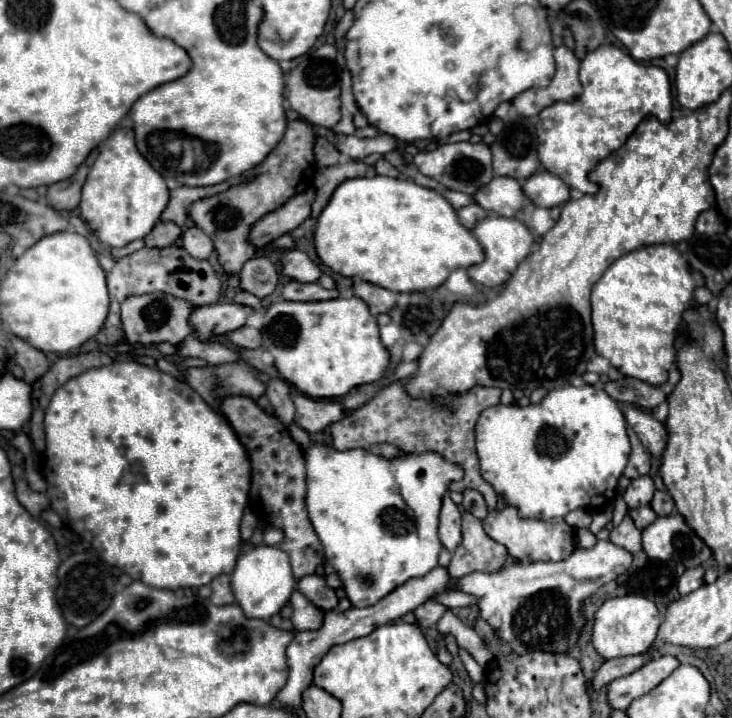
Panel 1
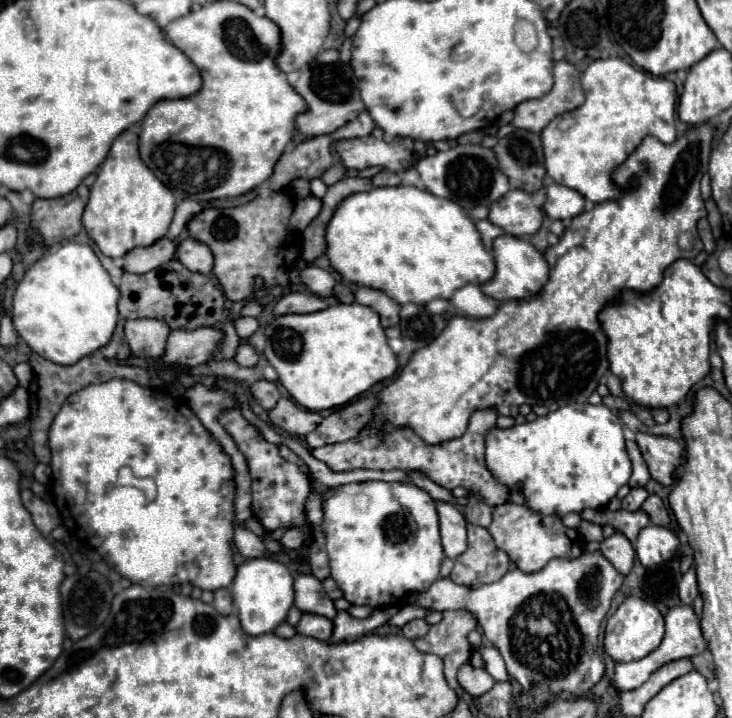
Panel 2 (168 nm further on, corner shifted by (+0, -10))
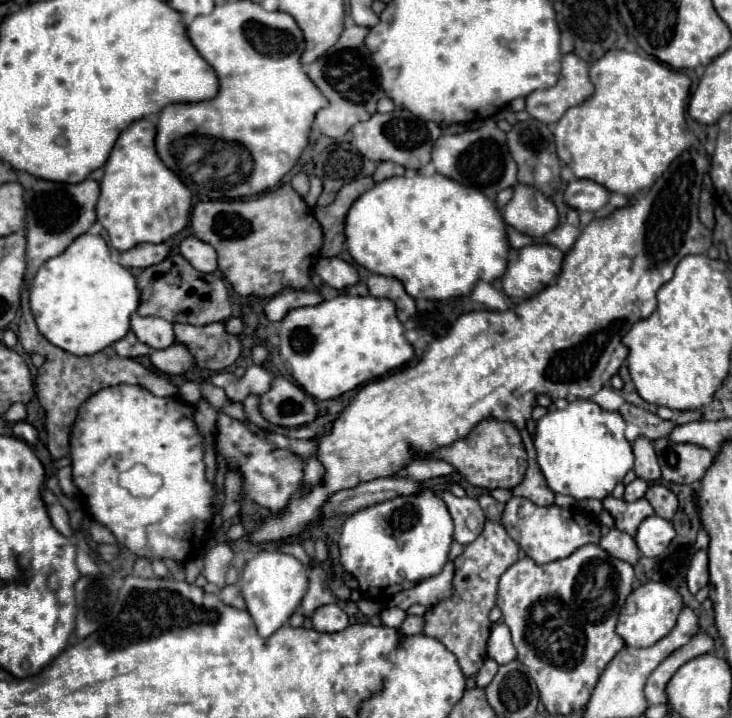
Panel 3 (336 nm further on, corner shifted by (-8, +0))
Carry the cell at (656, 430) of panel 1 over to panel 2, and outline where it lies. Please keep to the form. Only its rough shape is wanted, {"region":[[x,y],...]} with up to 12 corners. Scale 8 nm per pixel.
{"region":[[636,434],[660,484],[672,484],[684,446],[668,436]]}

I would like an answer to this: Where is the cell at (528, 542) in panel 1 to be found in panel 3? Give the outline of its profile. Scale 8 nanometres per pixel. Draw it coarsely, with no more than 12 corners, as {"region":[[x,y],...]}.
{"region":[[508,500],[502,526],[536,564],[600,540],[588,514]]}

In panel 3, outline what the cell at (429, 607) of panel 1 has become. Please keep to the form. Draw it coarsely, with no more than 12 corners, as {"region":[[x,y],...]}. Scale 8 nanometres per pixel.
{"region":[[406,616],[400,626],[404,636],[420,634],[424,618]]}

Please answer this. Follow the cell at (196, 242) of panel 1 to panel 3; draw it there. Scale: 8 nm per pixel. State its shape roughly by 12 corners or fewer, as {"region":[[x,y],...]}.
{"region":[[196,236],[184,238],[180,254],[204,274],[216,272],[216,250]]}

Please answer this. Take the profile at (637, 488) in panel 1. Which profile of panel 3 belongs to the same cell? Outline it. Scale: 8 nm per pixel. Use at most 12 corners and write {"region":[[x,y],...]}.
{"region":[[636,478],[626,486],[622,500],[634,502],[648,490],[646,480]]}

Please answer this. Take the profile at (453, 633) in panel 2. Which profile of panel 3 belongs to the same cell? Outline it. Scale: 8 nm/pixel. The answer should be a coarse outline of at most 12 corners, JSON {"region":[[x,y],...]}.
{"region":[[502,524],[454,560],[452,596],[424,614],[424,634],[464,676],[486,662],[490,610],[520,546]]}

